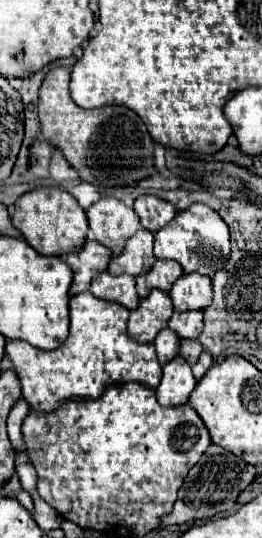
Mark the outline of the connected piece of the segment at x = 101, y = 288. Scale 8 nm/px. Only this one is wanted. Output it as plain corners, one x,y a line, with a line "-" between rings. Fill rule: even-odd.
108,271
100,273
90,287
90,293
96,295
98,299
104,301
112,301
112,303
120,303
126,309
136,309
138,307
138,295
136,295
136,287
134,287
134,277
130,275
120,275
114,277

